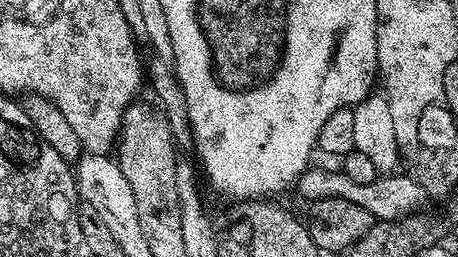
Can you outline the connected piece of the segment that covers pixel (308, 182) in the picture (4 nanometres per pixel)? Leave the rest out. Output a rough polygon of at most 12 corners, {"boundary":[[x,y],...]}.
{"boundary":[[311,167],[296,192],[338,198],[377,221],[415,213],[426,195],[415,177],[355,183],[342,170]]}

